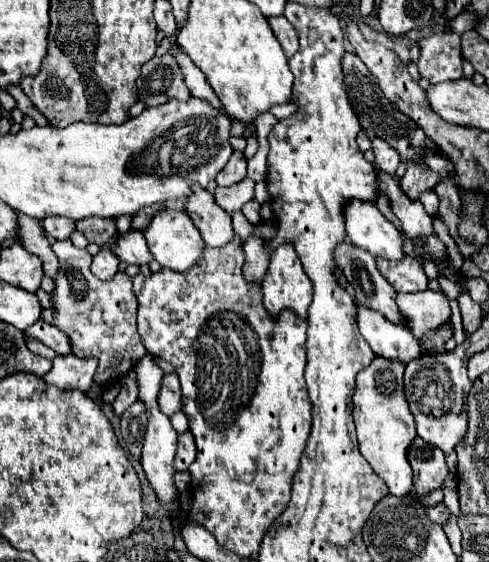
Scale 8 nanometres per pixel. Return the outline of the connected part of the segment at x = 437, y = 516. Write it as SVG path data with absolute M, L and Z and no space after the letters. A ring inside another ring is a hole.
M438 504L438 506L432 506L432 508L426 508L426 510L428 510L430 520L434 520L434 522L438 522L438 524L444 524L444 522L450 518L450 512L448 512L448 508L446 508L444 504Z

